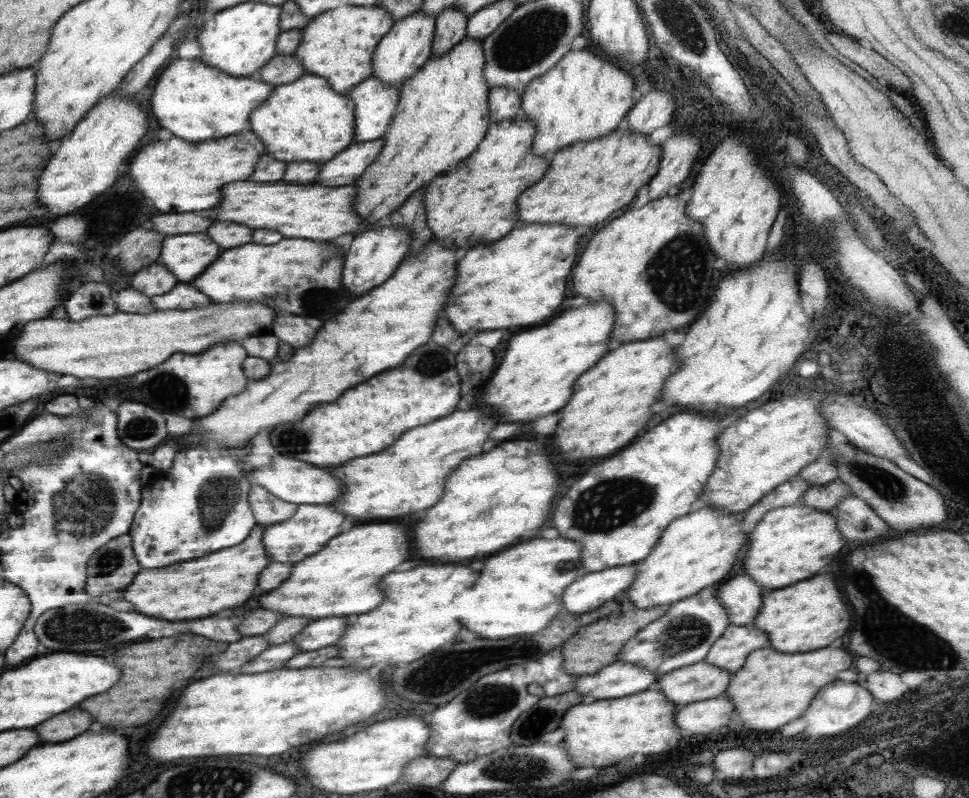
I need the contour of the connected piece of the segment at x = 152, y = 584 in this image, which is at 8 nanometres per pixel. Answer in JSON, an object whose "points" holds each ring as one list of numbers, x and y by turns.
{"points":[[258,524,244,544,214,552,214,556,190,560,190,564,174,564,174,568,142,570,138,572,138,580,128,586,126,600,132,602,134,610,138,612,146,612,148,616,172,622,206,618,218,614,224,608,240,606,252,596,258,584,258,574,270,564,267,548,262,544,263,534,265,526]]}

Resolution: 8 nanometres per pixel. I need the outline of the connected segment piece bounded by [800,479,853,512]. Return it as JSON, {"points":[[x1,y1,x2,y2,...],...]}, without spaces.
{"points":[[835,479,825,485,812,485,800,503,821,510,820,512,831,512,843,498,852,494,851,488,843,480]]}

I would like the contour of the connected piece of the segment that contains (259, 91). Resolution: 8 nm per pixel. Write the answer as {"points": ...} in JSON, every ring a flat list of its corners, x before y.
{"points":[[174,58,155,78,154,94,150,97,150,108,162,128,172,130,174,136,184,140,212,140,230,134,250,130,250,112,256,110,266,98,270,98,274,86,254,78,240,78,220,72,202,64,200,59,182,60]]}

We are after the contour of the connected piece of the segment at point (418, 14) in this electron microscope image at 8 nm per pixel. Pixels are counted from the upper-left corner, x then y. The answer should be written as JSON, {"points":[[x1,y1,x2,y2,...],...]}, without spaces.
{"points":[[416,11,393,22,394,28,388,31,384,40,380,40,373,60,373,76,386,84,401,86,423,64,433,56,432,45,435,37,435,16,424,11]]}

